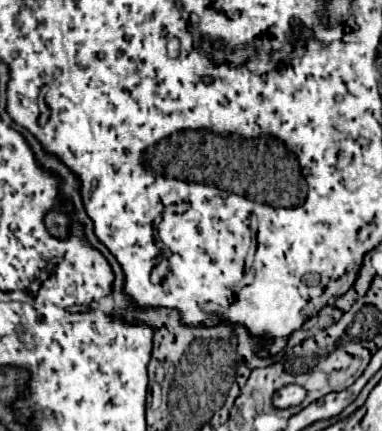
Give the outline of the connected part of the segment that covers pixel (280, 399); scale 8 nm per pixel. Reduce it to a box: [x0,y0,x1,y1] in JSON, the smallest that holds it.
[273,384,307,408]

